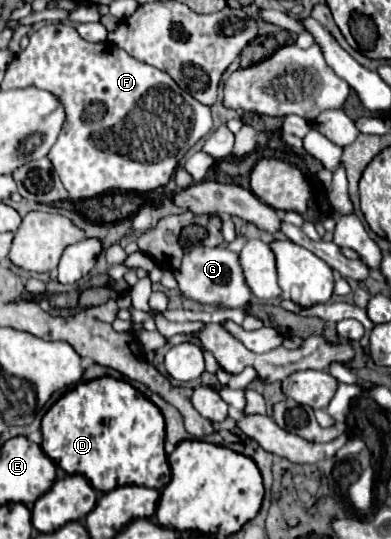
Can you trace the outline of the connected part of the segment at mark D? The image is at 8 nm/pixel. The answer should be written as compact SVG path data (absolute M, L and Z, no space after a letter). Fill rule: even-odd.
M98 378L66 392L42 418L42 450L66 472L82 474L98 492L136 484L162 492L170 482L164 452L164 418L124 380Z

